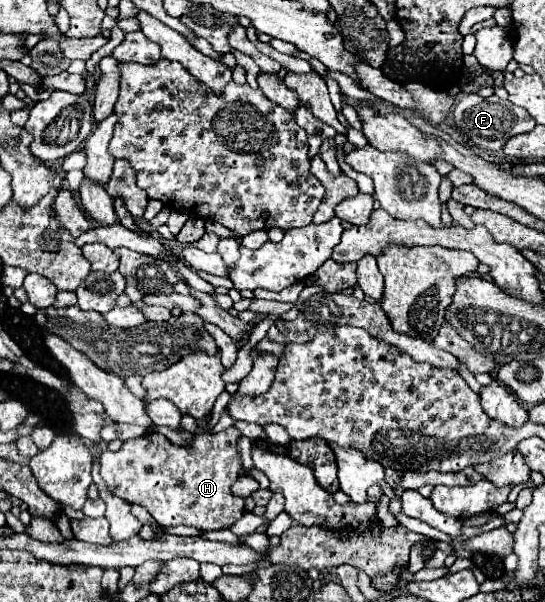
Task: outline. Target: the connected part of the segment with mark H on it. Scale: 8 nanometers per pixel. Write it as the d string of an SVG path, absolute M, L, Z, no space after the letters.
M228 427L218 433L198 433L188 447L172 445L164 435L150 433L138 439L124 441L124 445L118 451L104 451L100 455L100 475L104 477L108 489L128 501L128 503L140 503L144 505L150 515L158 521L158 525L164 527L176 527L176 525L190 525L200 531L210 529L228 529L232 527L242 515L244 515L244 499L230 493L232 483L236 477L240 477L242 463L236 451L236 441L242 437L240 431L234 427Z

